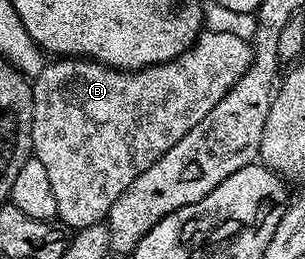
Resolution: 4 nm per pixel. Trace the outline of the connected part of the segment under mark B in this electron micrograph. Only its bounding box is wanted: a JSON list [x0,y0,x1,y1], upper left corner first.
[30,29,253,229]

